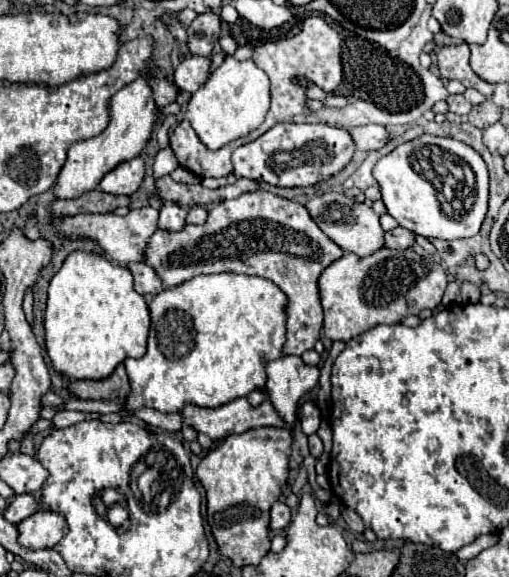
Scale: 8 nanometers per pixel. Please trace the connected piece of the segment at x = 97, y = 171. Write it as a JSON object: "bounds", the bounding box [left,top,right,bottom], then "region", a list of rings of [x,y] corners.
{"bounds":[52,78,158,200],"region":[[[144,78],[134,80],[132,84],[124,86],[118,94],[114,94],[114,98],[110,100],[108,128],[100,136],[84,140],[84,142],[76,142],[68,150],[68,160],[62,166],[58,180],[52,188],[54,196],[66,198],[66,200],[80,198],[80,194],[84,194],[84,190],[94,190],[100,184],[100,178],[104,178],[104,174],[108,174],[108,170],[114,170],[116,166],[120,166],[120,162],[128,162],[128,158],[140,156],[142,148],[146,146],[148,138],[152,136],[156,110],[158,108],[154,104],[152,90]]]}

